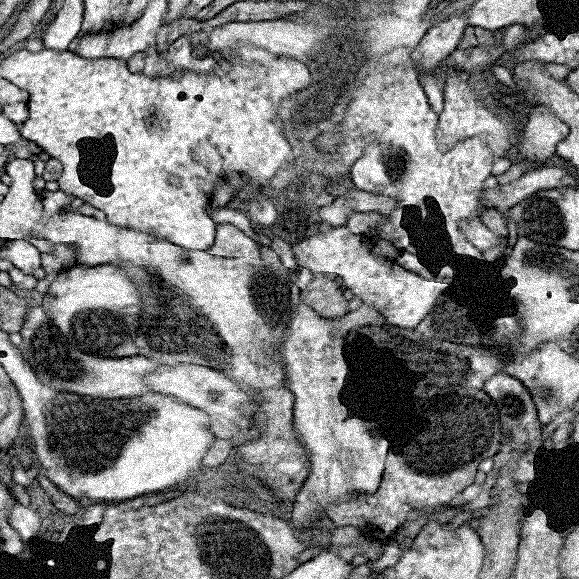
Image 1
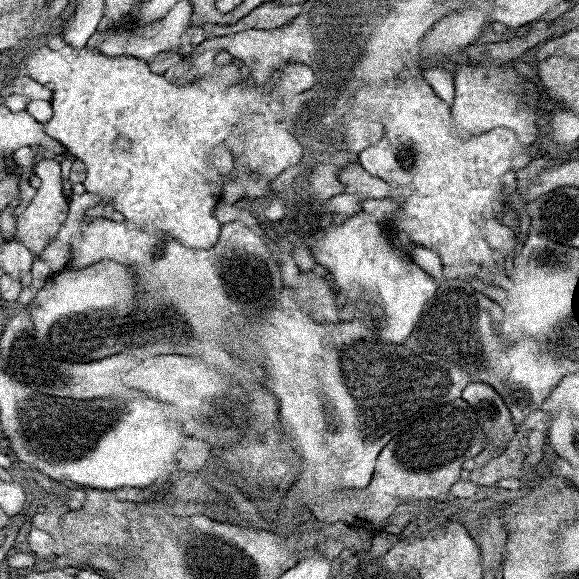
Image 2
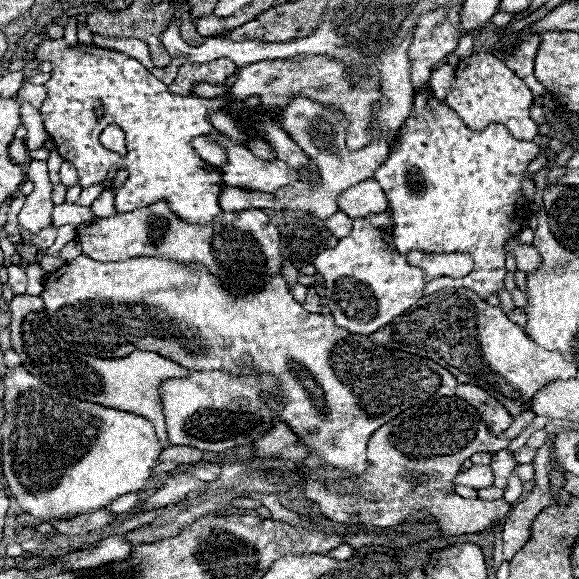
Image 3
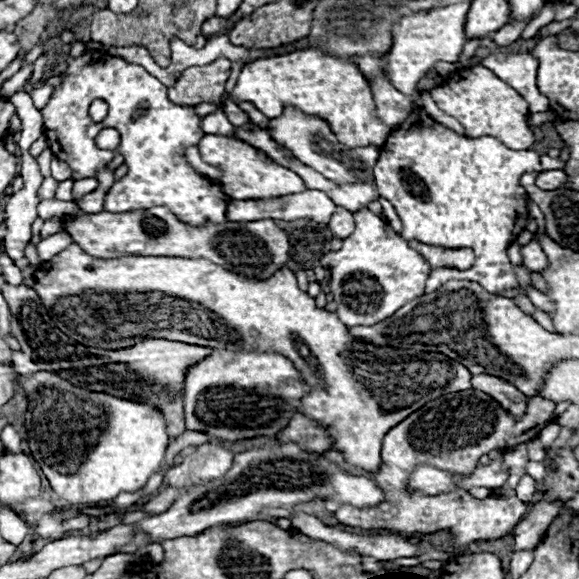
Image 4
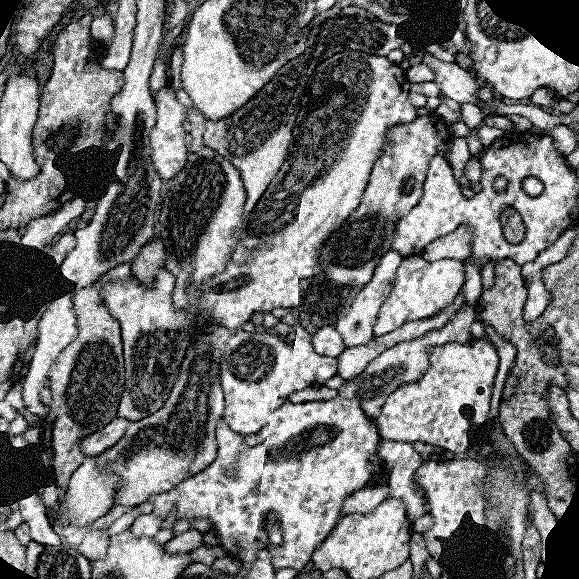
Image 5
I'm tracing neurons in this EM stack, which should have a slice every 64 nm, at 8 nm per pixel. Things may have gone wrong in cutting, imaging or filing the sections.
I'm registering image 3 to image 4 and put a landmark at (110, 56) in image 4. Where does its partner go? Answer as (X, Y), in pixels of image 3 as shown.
(107, 54)

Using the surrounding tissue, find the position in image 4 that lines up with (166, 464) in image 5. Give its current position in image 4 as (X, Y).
(488, 320)

